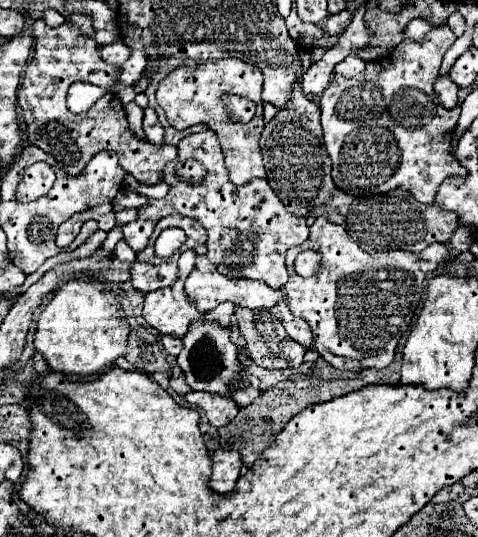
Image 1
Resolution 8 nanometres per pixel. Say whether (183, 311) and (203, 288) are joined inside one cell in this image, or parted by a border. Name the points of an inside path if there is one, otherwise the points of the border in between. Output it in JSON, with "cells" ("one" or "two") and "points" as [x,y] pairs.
{"cells":"two","points":[[184,289],[185,294],[193,301],[193,304],[200,313],[212,311],[219,304],[225,302],[232,302],[237,306]]}

